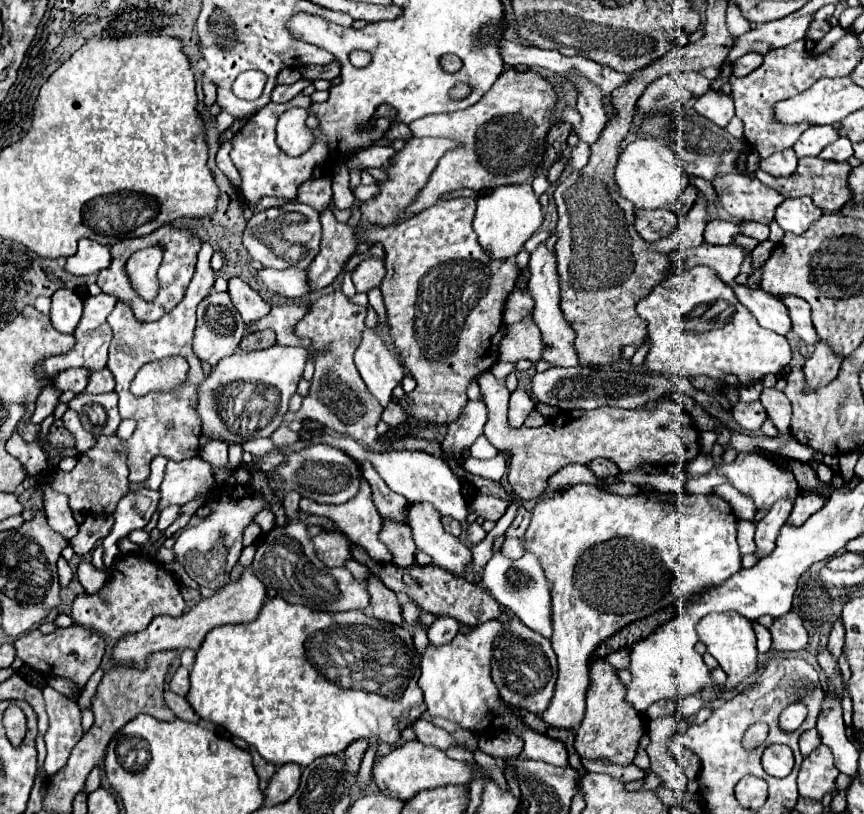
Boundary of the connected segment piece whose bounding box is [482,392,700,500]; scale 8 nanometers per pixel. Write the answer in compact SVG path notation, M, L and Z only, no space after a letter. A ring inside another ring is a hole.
M484 394L488 406L488 422L484 436L494 448L506 452L510 458L508 480L514 494L522 500L538 500L546 490L548 478L566 464L586 464L594 458L612 460L622 472L636 470L638 464L676 464L692 460L698 450L698 432L692 420L682 412L682 406L670 400L662 400L656 408L648 410L620 410L620 408L596 408L596 410L572 410L560 412L556 418L540 428L512 428L508 426L508 396Z

